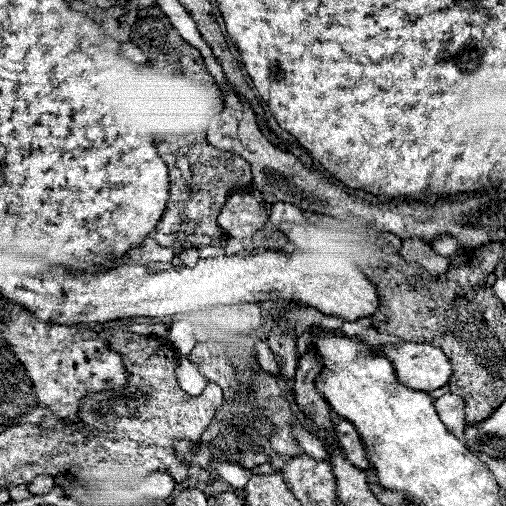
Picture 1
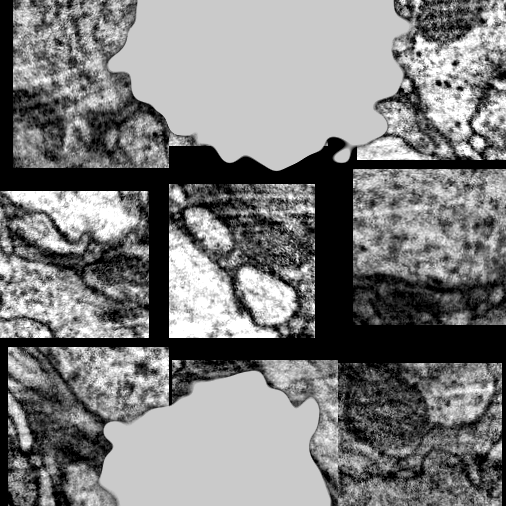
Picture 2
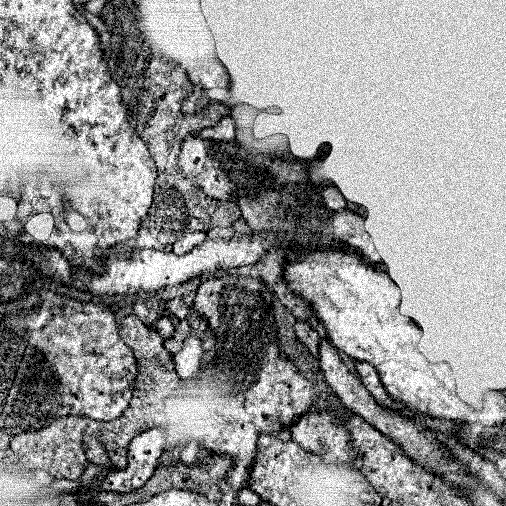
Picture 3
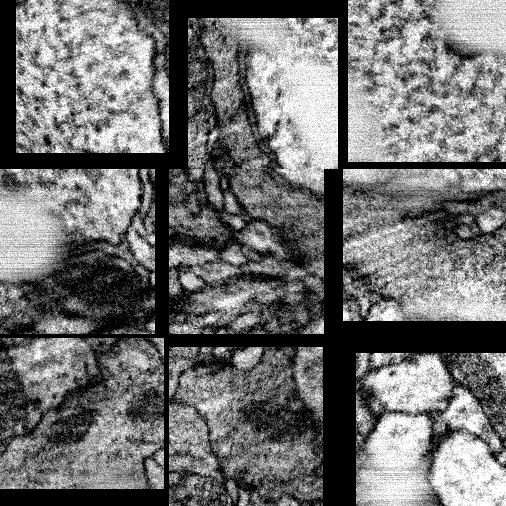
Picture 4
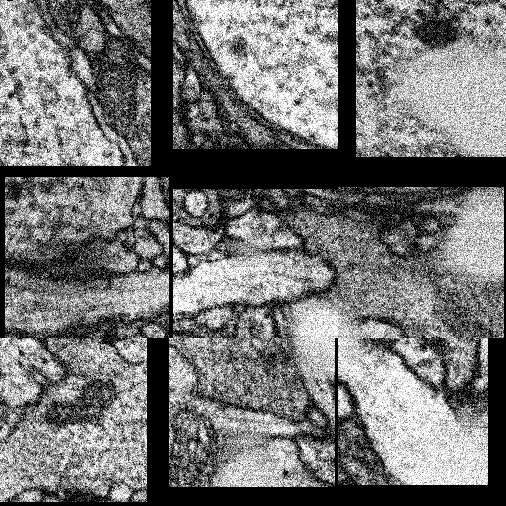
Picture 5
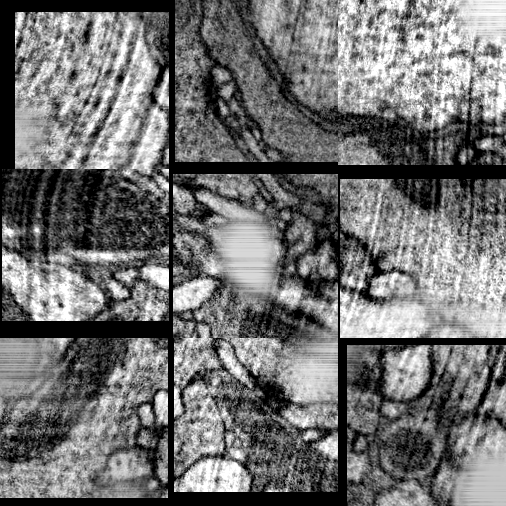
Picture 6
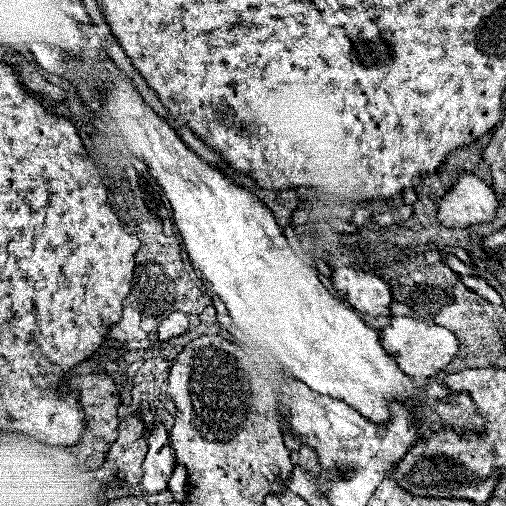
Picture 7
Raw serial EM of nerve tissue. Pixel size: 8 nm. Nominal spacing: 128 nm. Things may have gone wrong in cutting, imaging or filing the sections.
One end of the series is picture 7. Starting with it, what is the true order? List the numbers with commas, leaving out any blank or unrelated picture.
7, 2, 3, 1, 5, 4, 6

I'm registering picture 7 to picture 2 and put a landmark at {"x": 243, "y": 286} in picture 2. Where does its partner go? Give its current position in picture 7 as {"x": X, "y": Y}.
{"x": 395, "y": 336}

